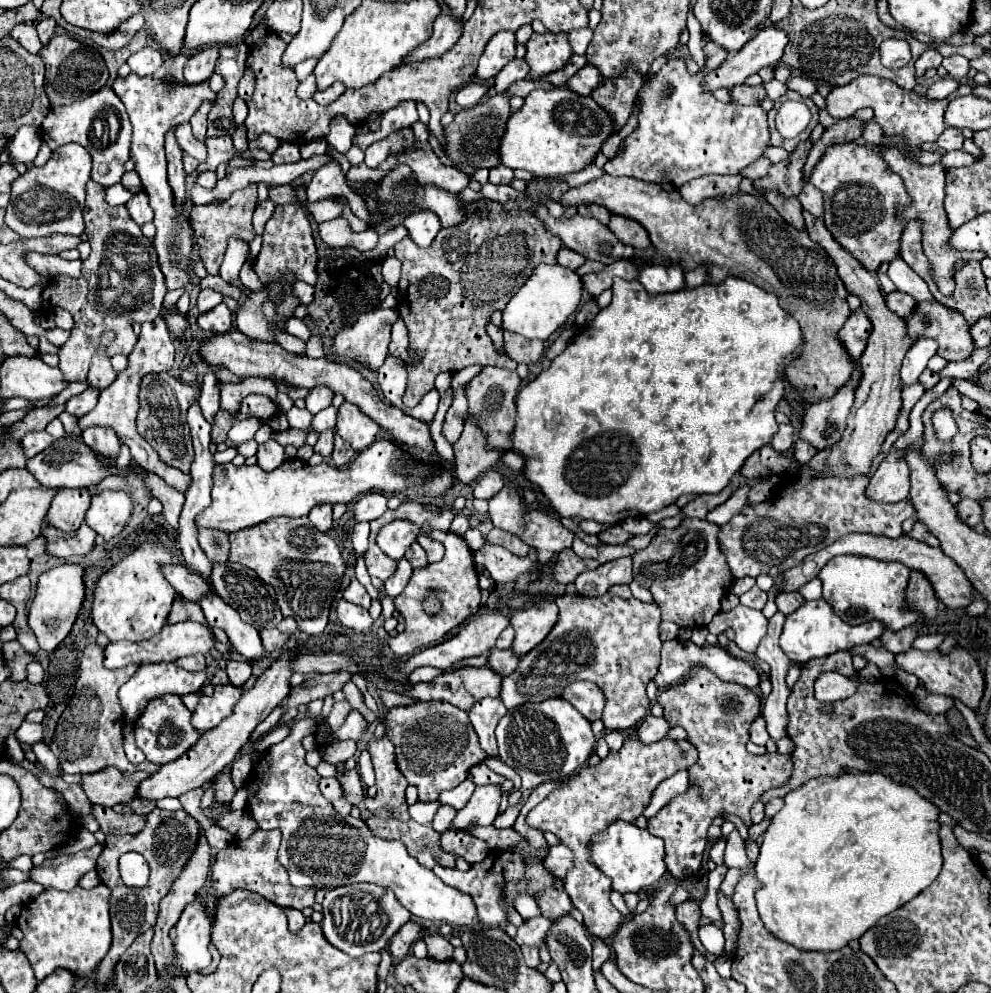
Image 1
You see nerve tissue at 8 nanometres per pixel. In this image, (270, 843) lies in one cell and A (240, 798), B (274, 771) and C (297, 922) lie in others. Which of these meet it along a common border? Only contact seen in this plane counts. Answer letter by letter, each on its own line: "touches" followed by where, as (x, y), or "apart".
A: apart
B: touches (281, 862)
C: touches (294, 908)

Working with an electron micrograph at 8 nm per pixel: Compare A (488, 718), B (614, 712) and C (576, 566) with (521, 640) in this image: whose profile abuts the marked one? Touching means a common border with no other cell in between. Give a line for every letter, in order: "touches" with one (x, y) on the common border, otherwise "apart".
A: apart
B: touches (550, 629)
C: apart

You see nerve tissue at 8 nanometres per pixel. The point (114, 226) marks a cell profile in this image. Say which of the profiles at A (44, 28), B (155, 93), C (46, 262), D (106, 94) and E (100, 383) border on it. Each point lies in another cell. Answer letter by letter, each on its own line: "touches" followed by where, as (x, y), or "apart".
A: apart
B: touches (158, 265)
C: touches (69, 276)
D: touches (98, 183)
E: touches (91, 364)

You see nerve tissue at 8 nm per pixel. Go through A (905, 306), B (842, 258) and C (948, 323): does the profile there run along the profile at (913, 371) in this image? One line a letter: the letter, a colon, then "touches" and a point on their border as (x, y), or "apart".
A: apart
B: touches (901, 365)
C: touches (929, 338)

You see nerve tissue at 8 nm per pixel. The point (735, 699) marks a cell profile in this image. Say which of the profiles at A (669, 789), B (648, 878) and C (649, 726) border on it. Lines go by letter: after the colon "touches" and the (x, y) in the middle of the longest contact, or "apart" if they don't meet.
A: touches (675, 796)
B: touches (664, 846)
C: touches (666, 720)

